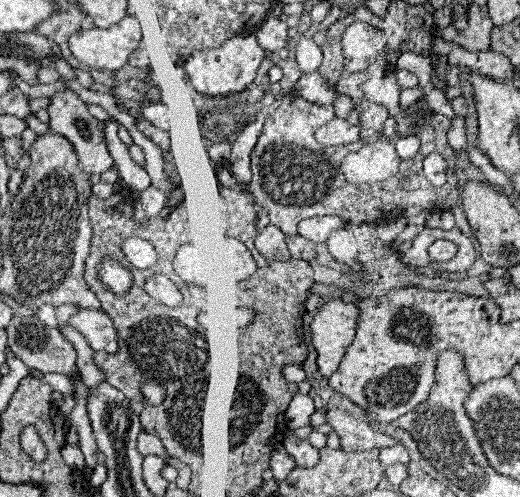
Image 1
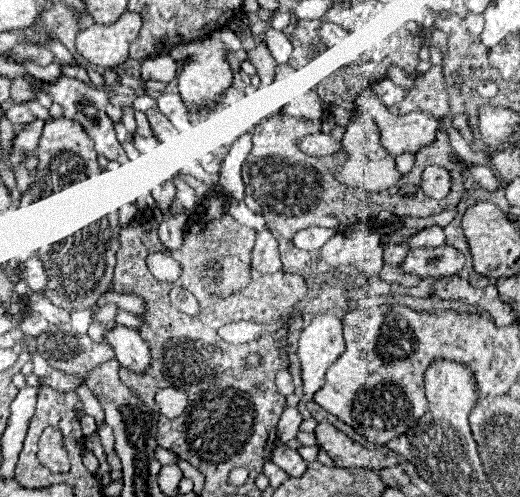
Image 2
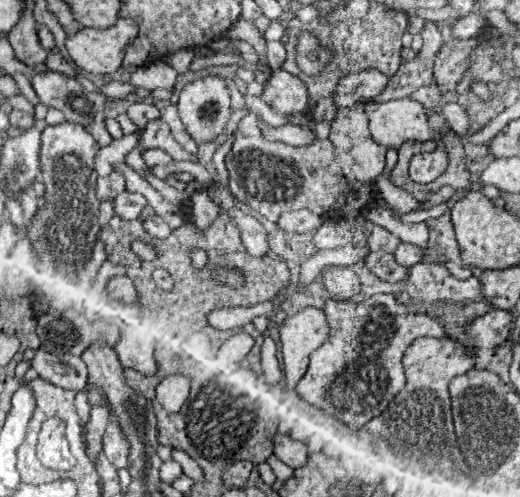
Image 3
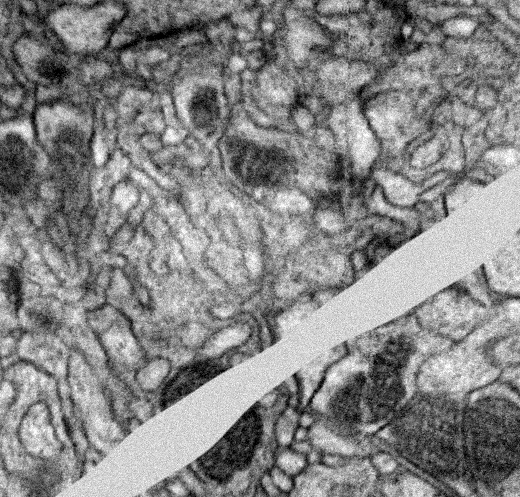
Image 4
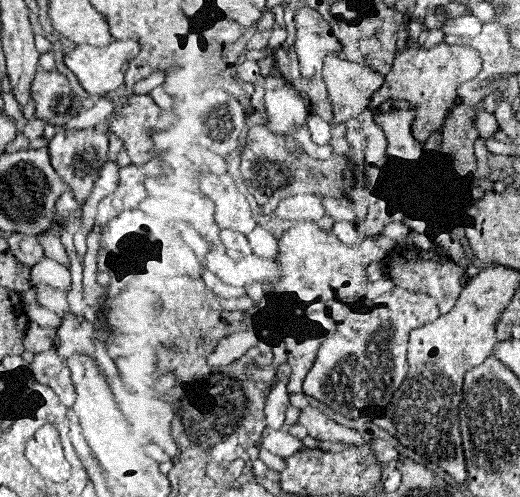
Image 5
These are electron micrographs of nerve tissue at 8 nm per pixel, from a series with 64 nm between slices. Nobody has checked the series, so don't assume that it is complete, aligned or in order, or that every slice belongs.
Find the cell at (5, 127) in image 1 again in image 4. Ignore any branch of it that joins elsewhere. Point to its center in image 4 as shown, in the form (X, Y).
(12, 97)

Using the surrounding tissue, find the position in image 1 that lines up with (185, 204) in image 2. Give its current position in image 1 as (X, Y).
(161, 194)

